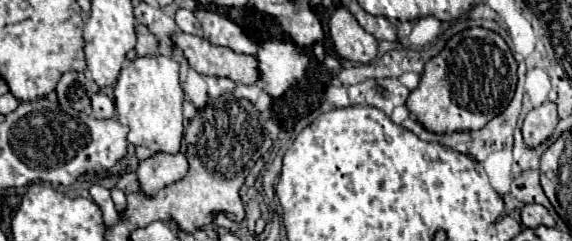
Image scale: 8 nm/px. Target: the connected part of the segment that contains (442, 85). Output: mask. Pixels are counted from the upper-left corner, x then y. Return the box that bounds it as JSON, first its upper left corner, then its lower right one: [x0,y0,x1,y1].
[406,28,516,134]

